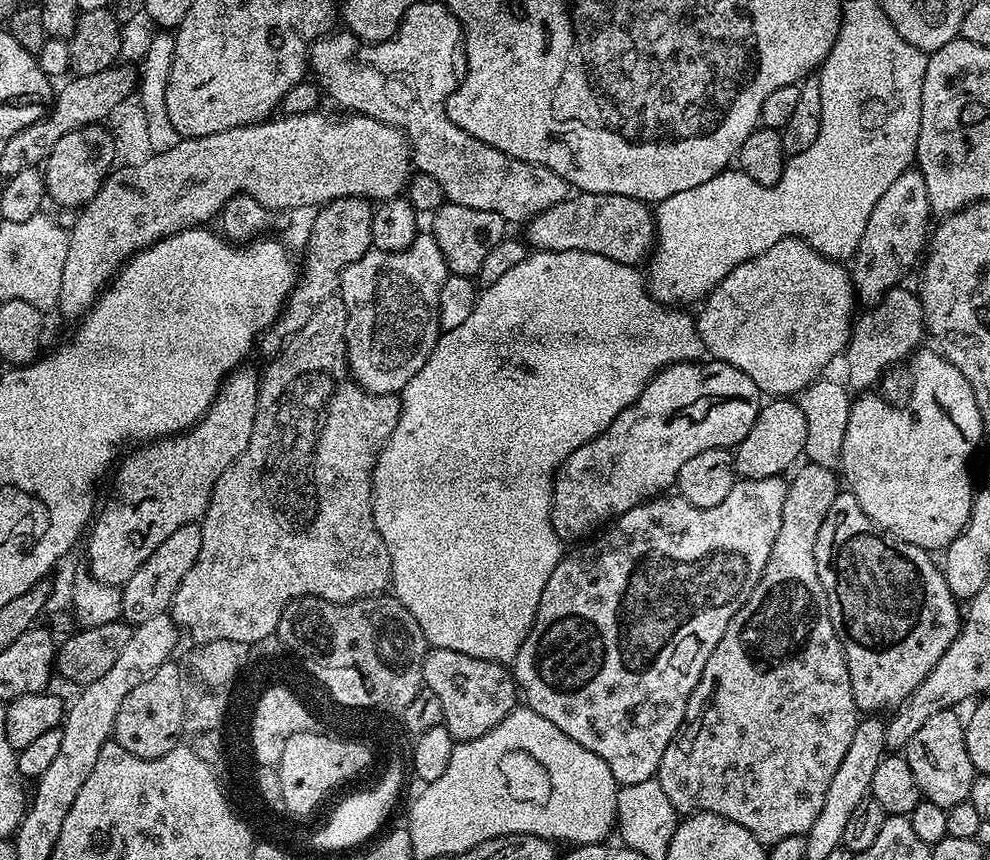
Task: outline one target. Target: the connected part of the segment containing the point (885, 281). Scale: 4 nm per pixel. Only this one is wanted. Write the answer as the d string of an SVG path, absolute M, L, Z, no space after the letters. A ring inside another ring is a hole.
M918 170L901 174L886 189L886 194L878 198L878 206L874 206L870 222L866 222L866 231L862 233L862 242L850 261L852 287L859 303L861 300L867 306L875 306L882 302L884 295L897 287L912 267L917 267L930 240L928 219L933 216L930 194L926 194L926 182Z

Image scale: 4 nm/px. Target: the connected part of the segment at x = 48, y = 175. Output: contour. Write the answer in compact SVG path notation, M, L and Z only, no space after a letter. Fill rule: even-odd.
M103 123L87 124L78 130L70 130L70 134L62 134L42 165L47 199L51 203L53 200L57 209L83 208L94 194L98 194L102 182L113 171L114 162L114 138Z

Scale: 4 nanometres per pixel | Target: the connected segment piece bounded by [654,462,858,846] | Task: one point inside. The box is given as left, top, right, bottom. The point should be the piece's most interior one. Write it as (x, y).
(765, 730)

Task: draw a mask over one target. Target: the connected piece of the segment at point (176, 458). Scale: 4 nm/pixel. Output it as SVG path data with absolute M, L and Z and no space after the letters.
M241 366L228 375L228 379L221 384L216 392L212 404L206 410L206 414L195 426L186 432L177 432L176 435L161 438L147 446L140 446L137 452L132 452L124 461L119 461L114 475L111 477L112 489L108 497L103 497L98 511L87 533L88 540L88 568L87 571L98 582L123 586L132 577L134 570L178 530L178 526L195 524L203 517L208 509L210 494L222 478L222 474L246 450L246 442L250 442L250 430L254 430L254 414L256 403L260 393L258 372L249 366Z

